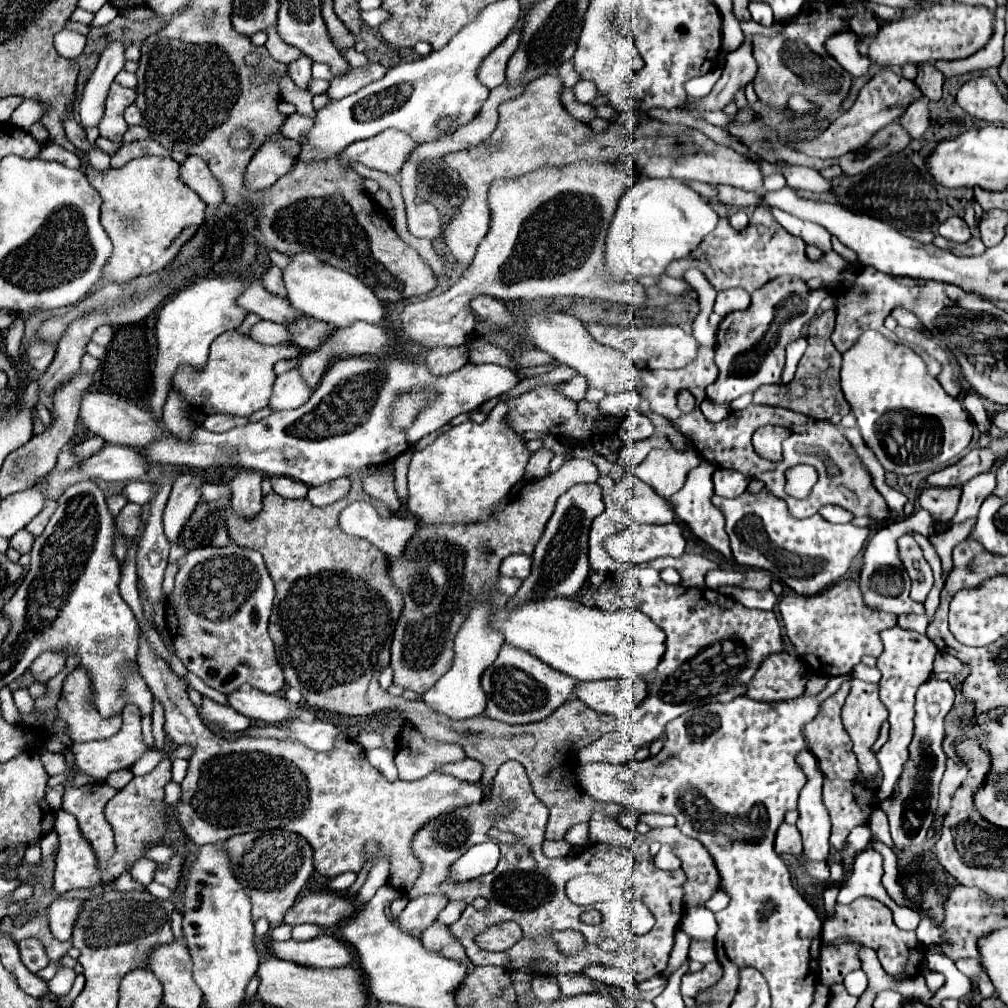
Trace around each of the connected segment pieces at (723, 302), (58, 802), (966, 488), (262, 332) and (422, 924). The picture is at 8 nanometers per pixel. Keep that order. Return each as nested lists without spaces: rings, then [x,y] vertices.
[[[730,288],[724,292],[718,292],[716,302],[714,302],[714,312],[720,316],[726,316],[734,310],[744,310],[750,304],[750,294],[744,292],[742,288]]]
[[[56,786],[46,792],[46,800],[54,812],[58,812],[62,808],[62,792],[64,792],[64,786]]]
[[[982,472],[978,476],[974,476],[972,480],[968,480],[962,486],[958,512],[956,512],[952,522],[956,524],[956,522],[962,522],[962,520],[968,520],[968,518],[976,516],[978,508],[994,492],[994,488],[996,488],[996,474],[994,472]]]
[[[260,320],[258,324],[254,324],[248,332],[248,336],[254,342],[260,344],[280,344],[280,342],[290,342],[290,334],[288,328],[282,324],[274,324],[274,322],[264,322]]]
[[[422,896],[422,898],[410,900],[408,906],[396,918],[396,922],[408,934],[412,934],[414,930],[424,932],[436,920],[438,912],[446,904],[448,904],[448,900],[444,896]]]

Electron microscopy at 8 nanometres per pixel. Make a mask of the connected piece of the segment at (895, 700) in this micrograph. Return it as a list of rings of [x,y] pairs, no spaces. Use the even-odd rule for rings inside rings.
[[[898,626],[880,632],[880,638],[884,642],[884,652],[878,658],[878,670],[882,672],[880,702],[890,712],[890,718],[888,718],[890,738],[878,752],[878,762],[880,762],[880,770],[884,772],[884,782],[874,797],[874,804],[886,800],[892,794],[894,784],[896,784],[898,776],[902,774],[902,764],[906,764],[906,756],[908,756],[910,736],[914,736],[914,722],[912,722],[912,718],[914,718],[914,696],[916,696],[918,686],[930,678],[932,662],[934,662],[934,656],[938,654],[934,642],[930,642],[924,634],[908,632],[908,630],[902,630]]]

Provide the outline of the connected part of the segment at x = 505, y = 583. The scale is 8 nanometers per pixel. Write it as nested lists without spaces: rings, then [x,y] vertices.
[[[500,576],[500,578],[498,578],[498,582],[496,582],[498,590],[500,590],[502,594],[506,594],[506,596],[514,596],[514,592],[518,592],[520,584],[522,584],[522,580],[506,578],[506,576]]]

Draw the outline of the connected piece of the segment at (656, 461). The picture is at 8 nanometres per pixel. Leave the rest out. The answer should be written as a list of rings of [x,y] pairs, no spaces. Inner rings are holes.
[[[652,450],[648,454],[648,464],[644,461],[632,470],[640,480],[652,486],[653,490],[664,498],[678,492],[692,468],[702,462],[696,452],[684,450]],[[656,482],[656,484],[654,484]]]

